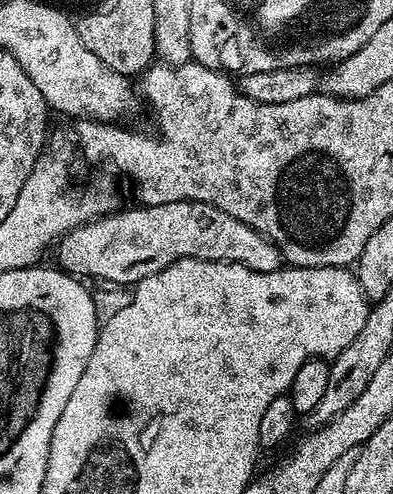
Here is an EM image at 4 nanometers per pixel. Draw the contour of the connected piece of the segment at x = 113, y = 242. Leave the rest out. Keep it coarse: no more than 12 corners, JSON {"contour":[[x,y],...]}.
{"contour":[[212,204],[115,210],[62,236],[58,267],[137,285],[185,258],[284,267]]}

